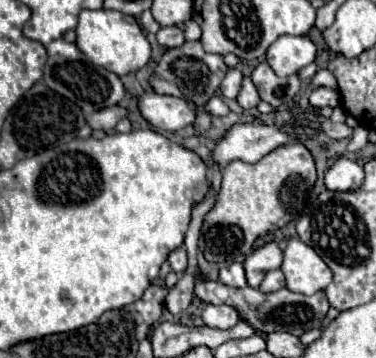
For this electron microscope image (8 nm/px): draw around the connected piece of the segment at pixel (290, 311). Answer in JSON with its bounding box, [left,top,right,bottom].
[194,282,330,336]

